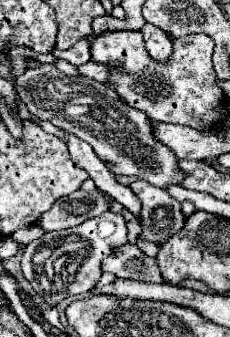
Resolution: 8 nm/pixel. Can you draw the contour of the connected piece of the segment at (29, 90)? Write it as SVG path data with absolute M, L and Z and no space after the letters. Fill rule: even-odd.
M46 63L38 69L26 69L18 76L16 91L32 115L42 121L50 121L58 129L66 129L78 139L90 143L96 155L110 165L112 173L136 175L162 189L170 183L182 181L182 173L176 165L178 159L166 145L160 145L154 139L148 117L128 107L108 83L98 83L86 77L70 77Z

